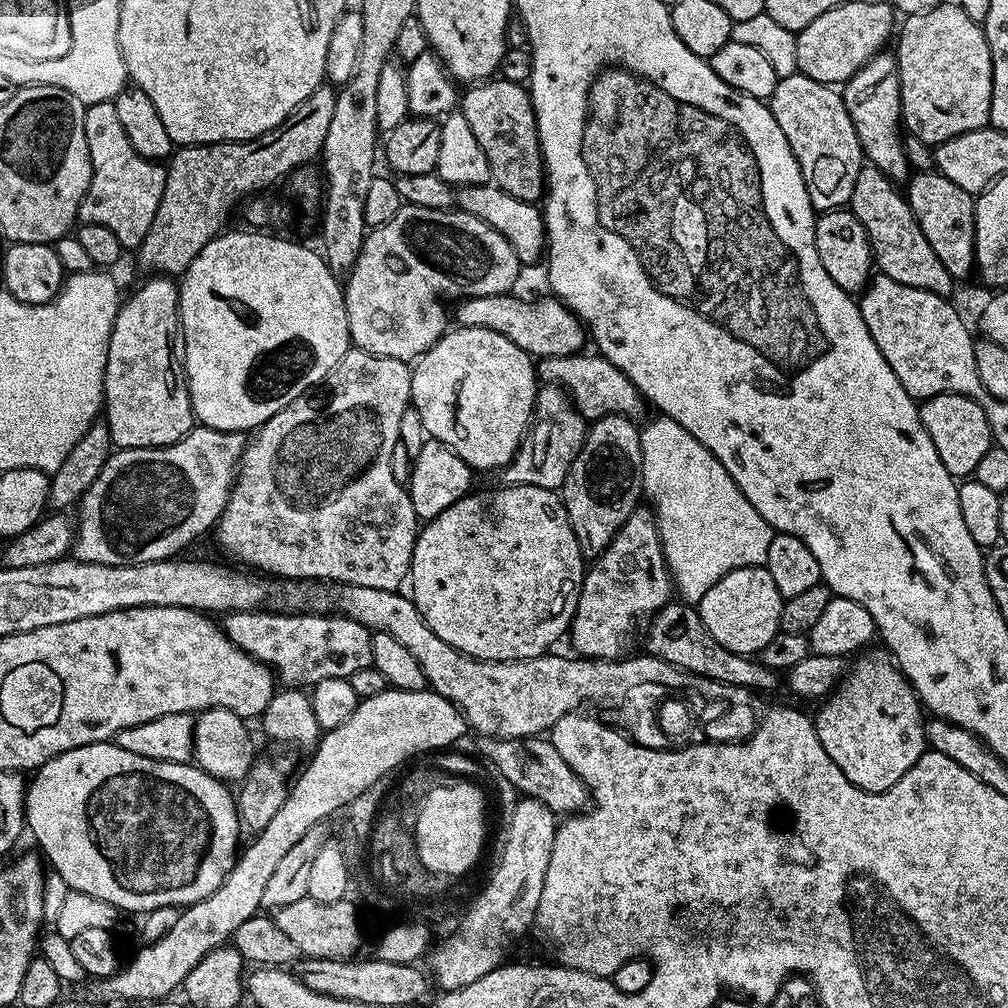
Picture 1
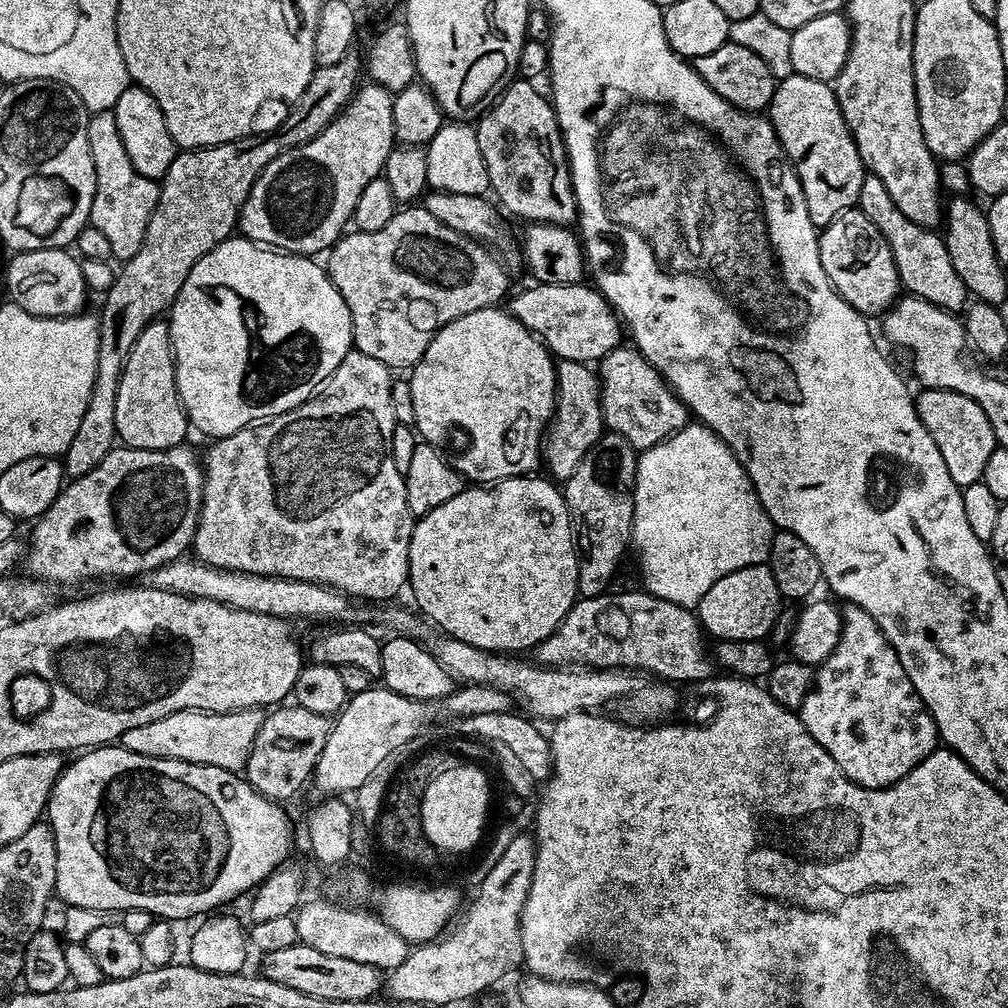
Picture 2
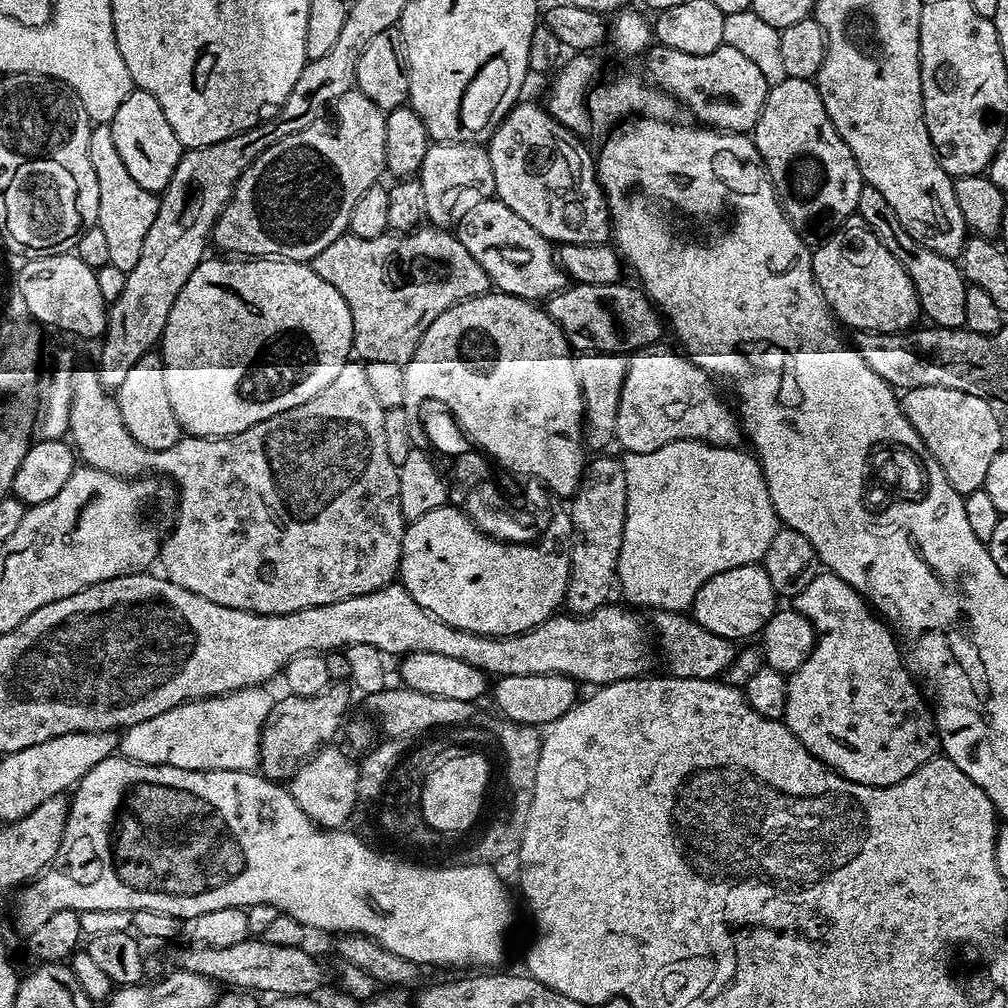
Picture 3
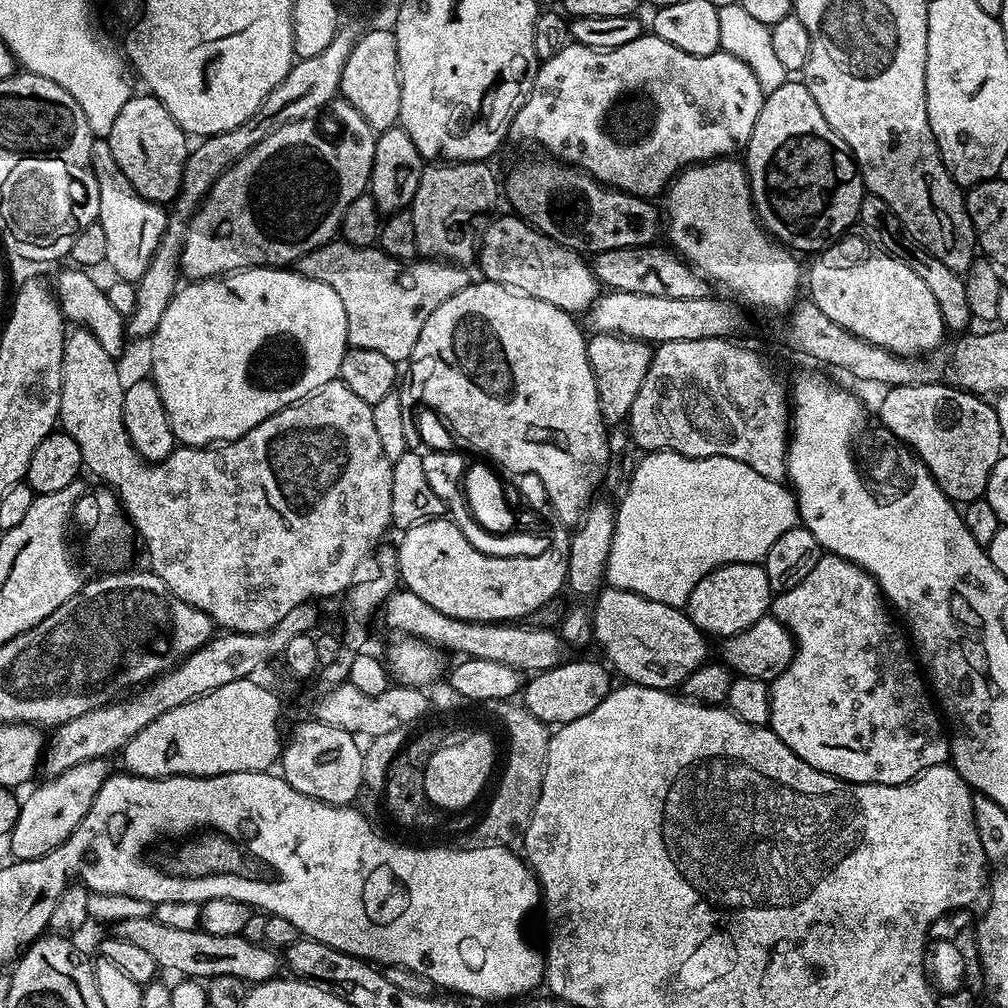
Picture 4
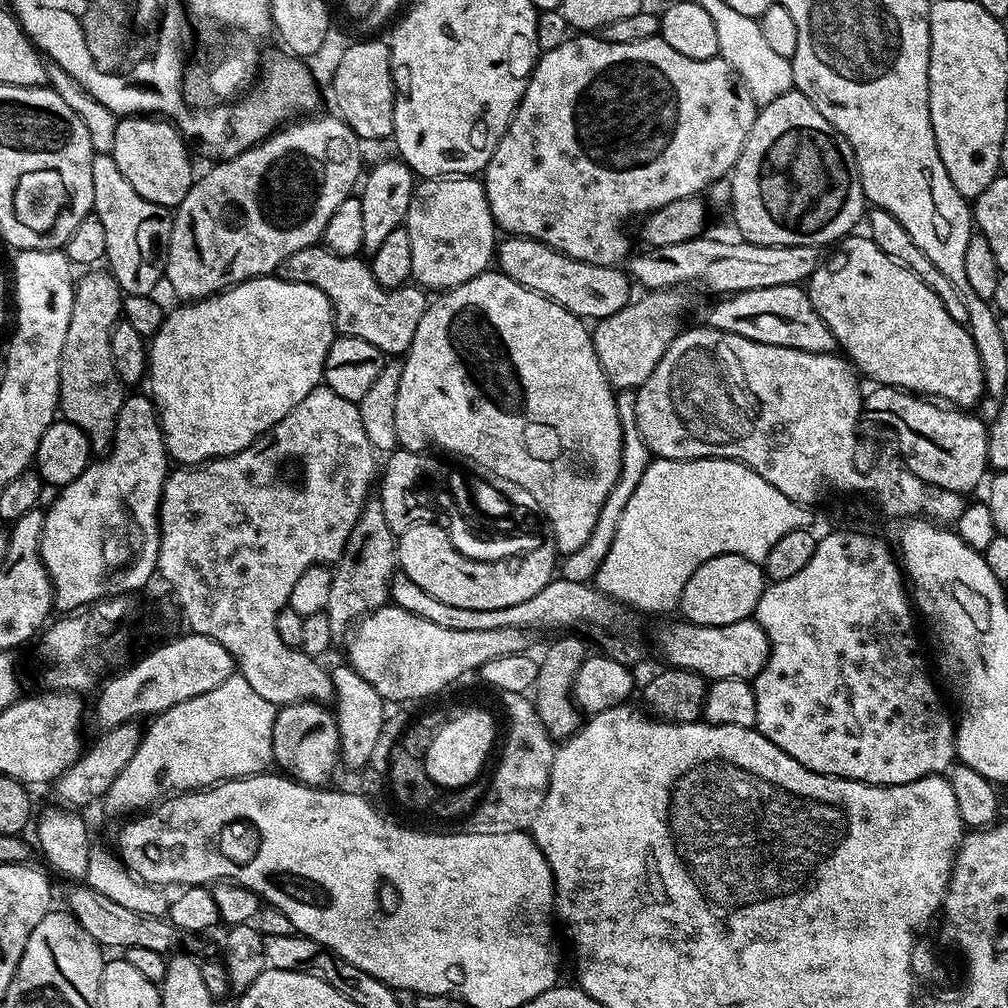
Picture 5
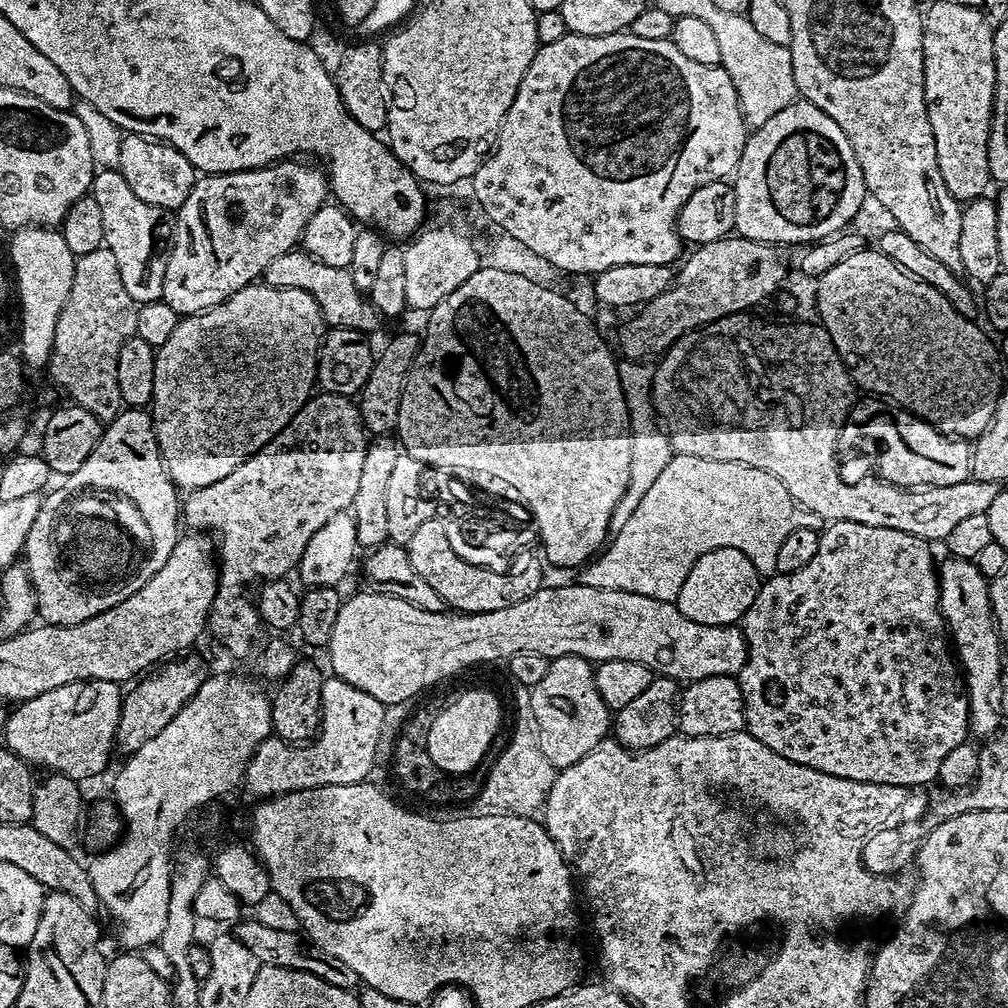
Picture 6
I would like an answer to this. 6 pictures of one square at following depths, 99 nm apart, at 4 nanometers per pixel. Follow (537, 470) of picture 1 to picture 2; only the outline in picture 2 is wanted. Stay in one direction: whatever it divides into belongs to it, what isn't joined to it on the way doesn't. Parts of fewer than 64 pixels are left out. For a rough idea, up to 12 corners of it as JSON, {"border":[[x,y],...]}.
{"border":[[591,363],[556,364],[556,412],[542,441],[566,482],[606,431]]}

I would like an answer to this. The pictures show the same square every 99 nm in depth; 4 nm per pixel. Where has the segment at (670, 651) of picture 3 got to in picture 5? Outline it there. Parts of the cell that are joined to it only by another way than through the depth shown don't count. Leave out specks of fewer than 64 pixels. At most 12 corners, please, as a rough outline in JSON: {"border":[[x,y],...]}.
{"border":[[408,576],[390,596],[446,630],[575,630],[629,666],[641,617],[591,583],[554,578],[502,610],[438,602]]}

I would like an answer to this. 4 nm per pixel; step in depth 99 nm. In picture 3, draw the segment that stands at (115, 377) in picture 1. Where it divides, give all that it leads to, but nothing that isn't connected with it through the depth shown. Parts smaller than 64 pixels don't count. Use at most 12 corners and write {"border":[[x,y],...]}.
{"border":[[149,354],[115,389],[130,438],[155,452],[182,435],[164,365]]}

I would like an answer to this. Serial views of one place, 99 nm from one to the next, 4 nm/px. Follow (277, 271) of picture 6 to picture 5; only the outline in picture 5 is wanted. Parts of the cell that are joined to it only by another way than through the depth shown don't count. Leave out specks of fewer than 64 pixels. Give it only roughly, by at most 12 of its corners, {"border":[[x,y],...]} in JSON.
{"border":[[311,244],[286,282],[332,303],[340,336],[407,353],[428,309],[419,286],[384,288],[360,256]]}

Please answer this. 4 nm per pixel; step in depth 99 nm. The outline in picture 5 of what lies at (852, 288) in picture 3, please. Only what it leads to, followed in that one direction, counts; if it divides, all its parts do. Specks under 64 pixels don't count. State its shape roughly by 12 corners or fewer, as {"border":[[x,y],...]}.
{"border":[[867,235],[806,284],[861,377],[961,410],[967,327]]}

